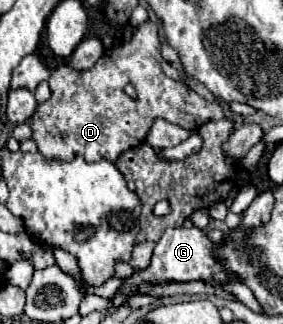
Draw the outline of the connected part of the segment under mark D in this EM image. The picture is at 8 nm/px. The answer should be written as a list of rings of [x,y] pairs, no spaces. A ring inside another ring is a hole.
[[[145,22],[141,24],[131,40],[125,40],[117,46],[113,46],[109,52],[105,52],[97,64],[91,70],[85,72],[75,72],[69,66],[61,66],[53,70],[49,86],[51,86],[51,98],[45,104],[39,104],[33,118],[31,118],[31,128],[33,128],[33,140],[39,146],[39,152],[45,158],[59,158],[59,160],[73,160],[77,154],[81,154],[87,162],[95,160],[111,160],[115,162],[125,150],[139,146],[145,142],[145,136],[153,124],[155,118],[163,118],[171,124],[177,124],[189,132],[195,132],[201,124],[209,120],[221,120],[223,118],[223,108],[217,102],[209,102],[201,98],[197,92],[191,92],[187,86],[179,84],[177,80],[171,80],[163,70],[161,70],[161,42],[157,34],[155,22]],[[131,84],[137,92],[137,98],[129,98],[123,88]]]

